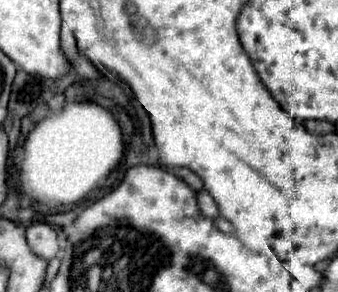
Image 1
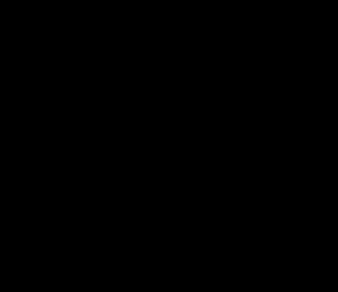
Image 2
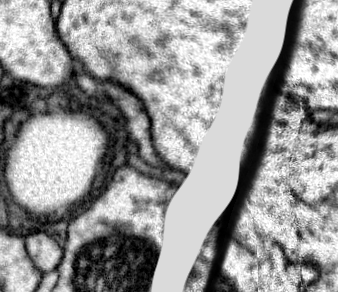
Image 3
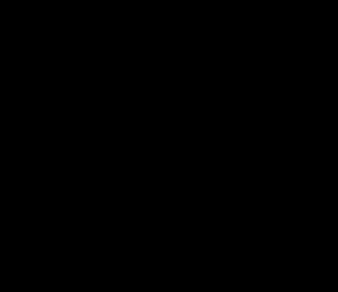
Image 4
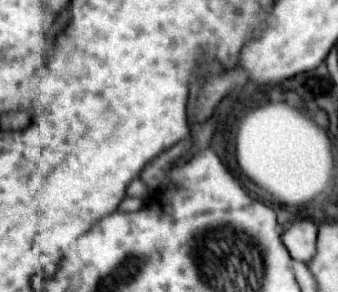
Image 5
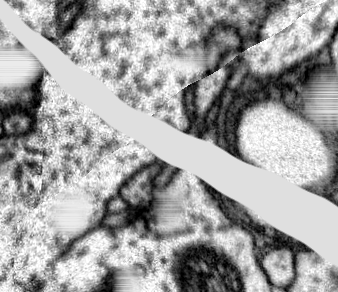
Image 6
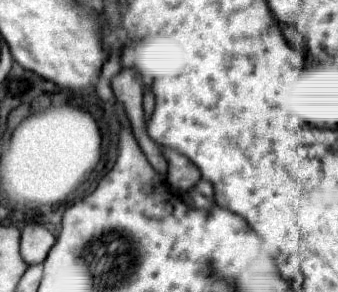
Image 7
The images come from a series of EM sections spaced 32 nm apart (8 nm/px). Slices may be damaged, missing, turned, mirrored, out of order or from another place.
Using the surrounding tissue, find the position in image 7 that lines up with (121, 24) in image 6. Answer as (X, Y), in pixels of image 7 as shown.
(237, 46)

